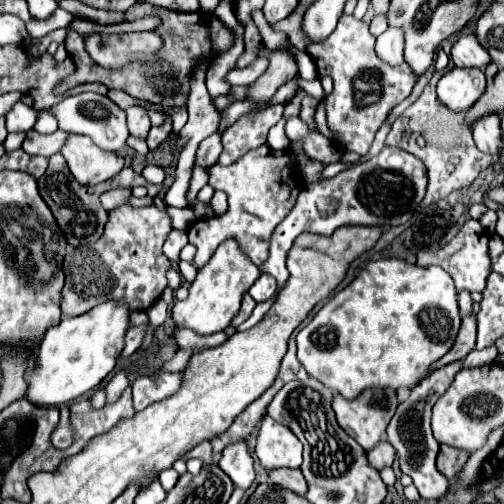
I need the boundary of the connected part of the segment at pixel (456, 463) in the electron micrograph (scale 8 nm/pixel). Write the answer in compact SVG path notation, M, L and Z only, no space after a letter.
M442 444L442 446L440 446L440 452L438 452L438 470L440 470L448 480L454 480L456 474L464 468L468 456L470 456L470 454L464 452L464 450L458 450L458 448L452 448L452 446Z

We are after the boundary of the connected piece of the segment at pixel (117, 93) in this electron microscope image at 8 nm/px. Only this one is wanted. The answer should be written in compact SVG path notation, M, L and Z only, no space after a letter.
M109 90L107 96L123 110L137 102L137 99L132 98L122 90Z

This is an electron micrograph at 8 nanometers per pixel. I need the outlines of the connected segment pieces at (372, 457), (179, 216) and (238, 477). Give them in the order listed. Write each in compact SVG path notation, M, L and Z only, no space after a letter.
M386 440L380 442L372 452L368 452L368 462L376 470L382 470L386 466L392 466L394 458L396 458L396 452L394 452L394 448Z
M168 206L168 216L172 220L172 226L176 230L188 230L194 222L196 222L196 216L192 214L192 208L172 208Z
M236 442L232 446L228 446L222 452L222 458L218 462L218 466L232 478L232 482L242 488L248 490L250 484L254 482L254 468L252 468L252 456L248 454L248 446L246 442Z

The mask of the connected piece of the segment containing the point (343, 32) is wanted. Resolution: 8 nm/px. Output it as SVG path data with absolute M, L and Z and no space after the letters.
M344 14L324 44L310 44L306 48L316 64L318 74L326 74L334 80L334 90L330 96L326 96L328 128L336 132L336 140L342 148L350 148L350 152L360 152L362 156L368 154L374 136L386 116L394 106L410 96L418 80L406 62L400 66L388 66L382 62L374 52L374 42L376 38L368 32L366 22Z

